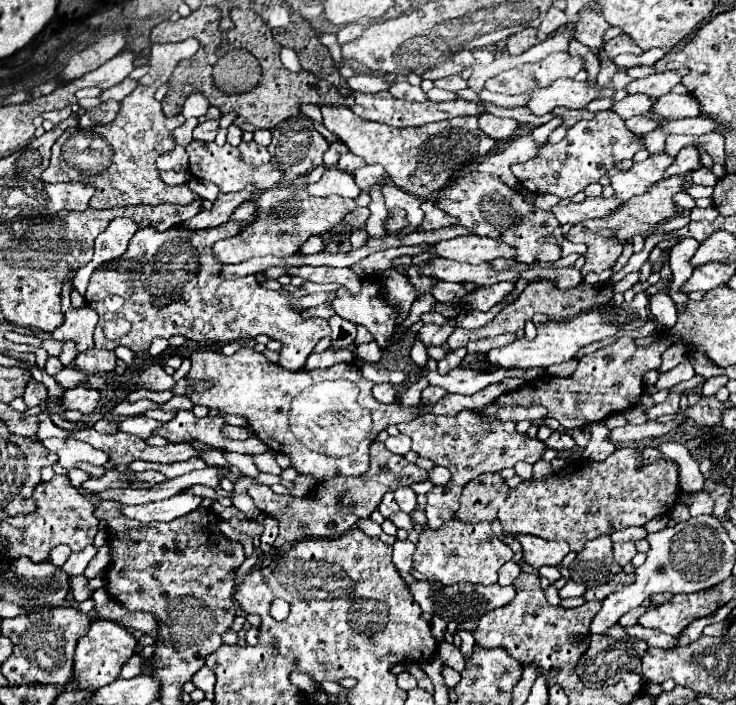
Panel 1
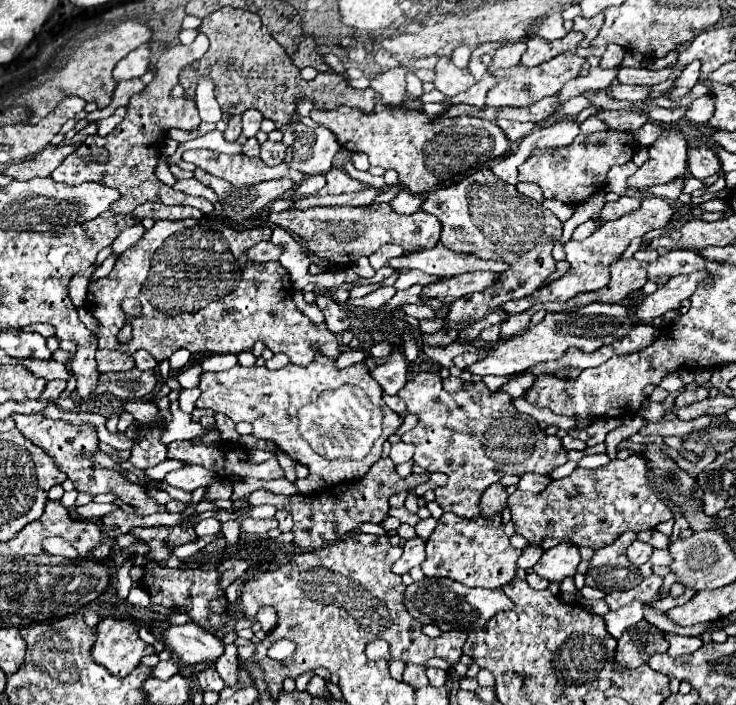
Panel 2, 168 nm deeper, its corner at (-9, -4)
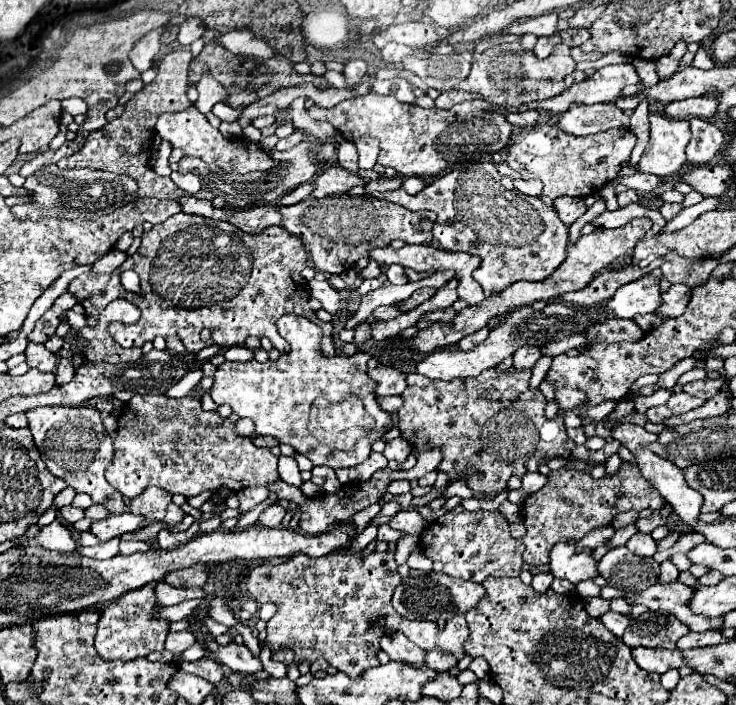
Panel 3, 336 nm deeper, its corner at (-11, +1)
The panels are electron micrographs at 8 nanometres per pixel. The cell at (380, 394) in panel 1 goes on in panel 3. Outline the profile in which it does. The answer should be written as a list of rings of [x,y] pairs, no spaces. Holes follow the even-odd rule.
[[[387,396],[387,398],[377,398],[379,406],[387,412],[397,412],[403,406],[403,398],[401,396]]]

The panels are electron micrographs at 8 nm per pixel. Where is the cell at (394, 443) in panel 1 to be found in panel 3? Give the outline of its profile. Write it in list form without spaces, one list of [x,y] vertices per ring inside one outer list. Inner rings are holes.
[[[395,438],[395,440],[391,440],[391,442],[387,442],[387,446],[385,446],[385,450],[383,450],[383,456],[387,458],[387,460],[397,460],[399,464],[401,462],[405,462],[407,460],[407,456],[411,454],[411,450],[413,450],[413,446],[405,440],[405,438]]]

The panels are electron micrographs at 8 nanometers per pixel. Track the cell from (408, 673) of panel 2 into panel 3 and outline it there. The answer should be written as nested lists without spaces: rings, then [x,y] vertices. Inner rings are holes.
[[[401,632],[385,634],[381,638],[381,650],[385,650],[391,660],[411,664],[411,666],[423,666],[425,664],[425,652],[417,648],[413,642],[409,642]]]

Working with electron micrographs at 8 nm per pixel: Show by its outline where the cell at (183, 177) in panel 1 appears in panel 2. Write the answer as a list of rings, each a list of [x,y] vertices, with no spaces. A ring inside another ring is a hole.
[[[159,157],[159,163],[157,163],[157,167],[155,167],[155,175],[157,175],[157,179],[161,179],[165,185],[175,183],[175,177],[173,177],[173,173],[169,171],[169,163],[165,161],[165,157]]]

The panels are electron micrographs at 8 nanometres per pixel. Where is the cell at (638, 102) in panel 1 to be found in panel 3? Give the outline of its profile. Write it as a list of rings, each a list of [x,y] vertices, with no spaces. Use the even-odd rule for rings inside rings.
[[[687,98],[683,102],[671,102],[665,106],[665,116],[675,120],[711,118],[717,110],[717,98]]]

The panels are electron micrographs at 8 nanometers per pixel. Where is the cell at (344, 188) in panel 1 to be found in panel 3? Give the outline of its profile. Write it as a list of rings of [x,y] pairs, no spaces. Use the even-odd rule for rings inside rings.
[[[329,166],[321,176],[315,178],[317,188],[313,190],[313,196],[323,198],[331,194],[341,194],[341,192],[347,192],[351,186],[363,186],[363,184],[365,180],[361,176],[351,174],[341,166]]]

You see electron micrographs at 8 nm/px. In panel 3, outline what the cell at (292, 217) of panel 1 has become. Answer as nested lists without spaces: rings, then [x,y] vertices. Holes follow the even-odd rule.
[[[379,178],[379,180],[373,180],[373,182],[367,182],[365,184],[365,194],[367,196],[373,196],[373,192],[387,192],[387,190],[397,190],[401,186],[401,178]]]

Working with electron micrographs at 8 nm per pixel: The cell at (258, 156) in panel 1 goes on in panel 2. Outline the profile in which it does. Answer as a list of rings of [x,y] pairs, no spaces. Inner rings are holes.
[[[265,141],[261,145],[261,159],[267,165],[279,165],[285,159],[285,151],[287,147],[283,143],[273,143],[273,141]]]

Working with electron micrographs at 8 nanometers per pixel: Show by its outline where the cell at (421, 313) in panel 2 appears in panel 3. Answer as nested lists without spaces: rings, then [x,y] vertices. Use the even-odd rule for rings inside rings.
[[[391,304],[391,306],[379,306],[379,308],[373,312],[373,316],[375,316],[375,318],[379,318],[379,320],[389,320],[389,318],[399,316],[399,314],[401,314],[399,304]]]

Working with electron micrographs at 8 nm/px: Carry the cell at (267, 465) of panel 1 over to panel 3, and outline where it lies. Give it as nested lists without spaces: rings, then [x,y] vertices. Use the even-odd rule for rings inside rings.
[[[135,394],[121,412],[113,444],[115,458],[105,476],[125,500],[135,498],[147,486],[191,498],[223,486],[241,490],[279,480],[277,456],[269,448],[259,448],[251,438],[235,434],[229,418],[205,412],[191,394],[185,398]]]

